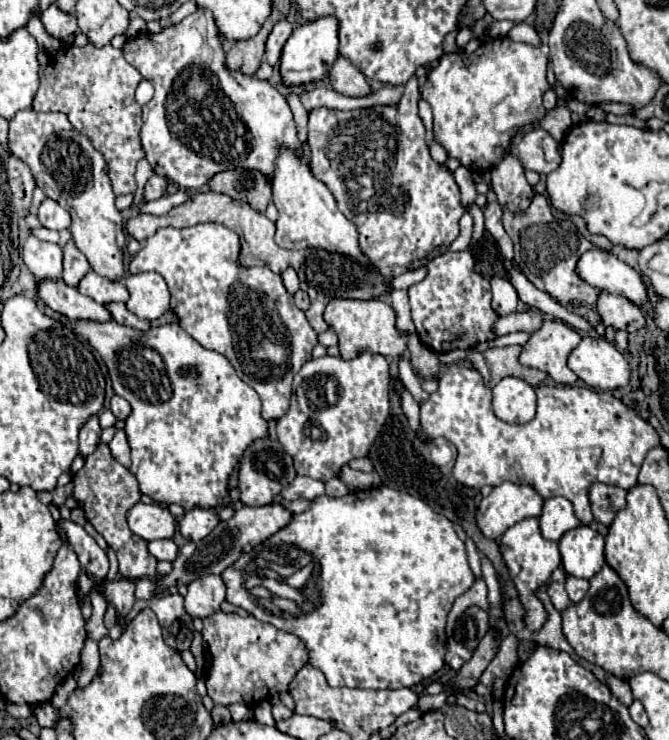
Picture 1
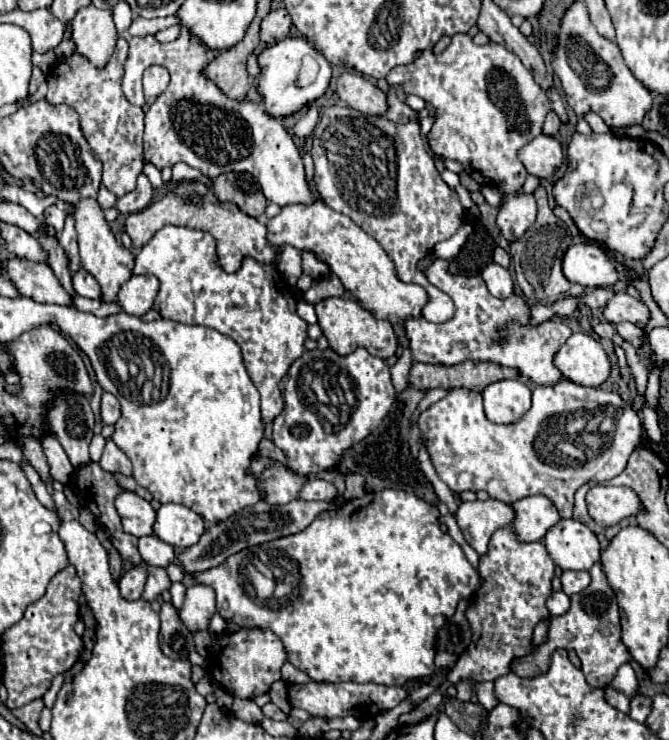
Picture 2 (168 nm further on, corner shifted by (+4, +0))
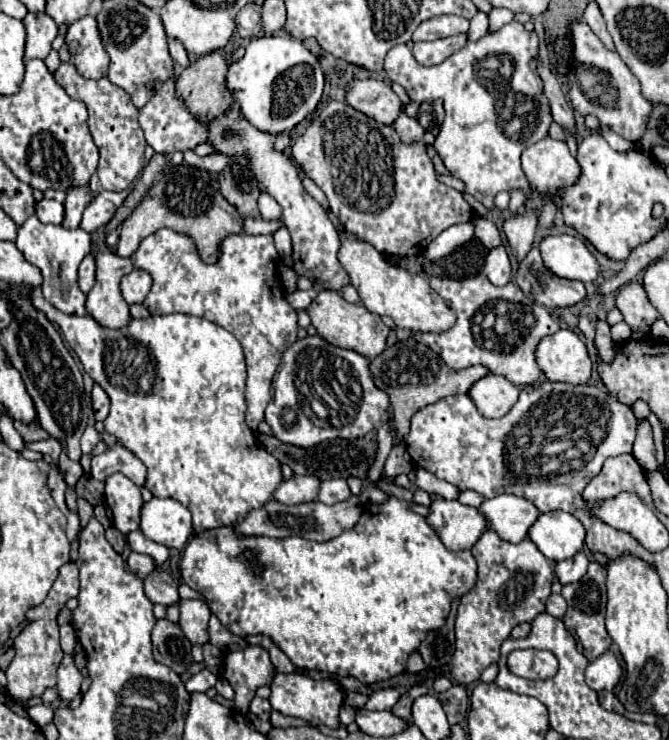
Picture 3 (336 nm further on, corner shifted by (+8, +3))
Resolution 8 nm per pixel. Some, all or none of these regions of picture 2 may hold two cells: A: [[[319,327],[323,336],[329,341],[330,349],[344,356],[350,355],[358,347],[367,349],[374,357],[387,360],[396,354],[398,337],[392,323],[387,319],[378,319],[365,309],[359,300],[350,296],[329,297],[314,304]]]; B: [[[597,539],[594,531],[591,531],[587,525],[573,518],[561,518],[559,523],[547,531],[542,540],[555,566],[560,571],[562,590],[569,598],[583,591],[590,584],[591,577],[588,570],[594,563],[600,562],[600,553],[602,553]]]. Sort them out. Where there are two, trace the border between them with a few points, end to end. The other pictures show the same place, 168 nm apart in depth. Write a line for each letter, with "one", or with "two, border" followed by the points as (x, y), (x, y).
A: one
B: two, border (560, 571), (567, 569), (587, 571)

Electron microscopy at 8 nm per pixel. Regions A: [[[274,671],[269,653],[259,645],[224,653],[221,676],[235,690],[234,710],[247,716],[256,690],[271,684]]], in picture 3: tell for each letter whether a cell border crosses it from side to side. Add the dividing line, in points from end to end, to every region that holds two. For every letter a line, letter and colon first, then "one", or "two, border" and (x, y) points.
A: one

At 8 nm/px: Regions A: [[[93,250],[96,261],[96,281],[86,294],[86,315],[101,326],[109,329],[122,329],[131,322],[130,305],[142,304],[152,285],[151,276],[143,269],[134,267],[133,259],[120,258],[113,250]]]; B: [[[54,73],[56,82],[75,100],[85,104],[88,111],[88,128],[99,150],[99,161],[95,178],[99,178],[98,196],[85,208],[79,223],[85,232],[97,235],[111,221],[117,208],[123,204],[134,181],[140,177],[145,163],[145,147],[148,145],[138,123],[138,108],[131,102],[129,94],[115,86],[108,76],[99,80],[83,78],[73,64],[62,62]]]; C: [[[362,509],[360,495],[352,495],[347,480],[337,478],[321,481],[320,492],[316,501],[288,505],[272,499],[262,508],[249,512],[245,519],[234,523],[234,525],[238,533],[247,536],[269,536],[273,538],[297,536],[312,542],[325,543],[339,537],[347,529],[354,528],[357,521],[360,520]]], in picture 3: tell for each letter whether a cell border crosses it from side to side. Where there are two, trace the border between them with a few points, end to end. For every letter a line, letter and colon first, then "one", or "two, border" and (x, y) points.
A: two, border (134, 267), (119, 283), (122, 298), (129, 305)
B: two, border (130, 188), (120, 191), (99, 190)
C: two, border (352, 495), (347, 499), (330, 505), (316, 500)

